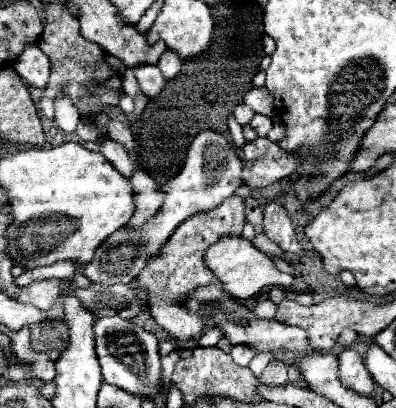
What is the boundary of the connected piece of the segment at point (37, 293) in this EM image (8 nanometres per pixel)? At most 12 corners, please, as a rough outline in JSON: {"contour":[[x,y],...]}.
{"contour":[[59,278],[21,288],[19,302],[47,310],[63,294]]}

